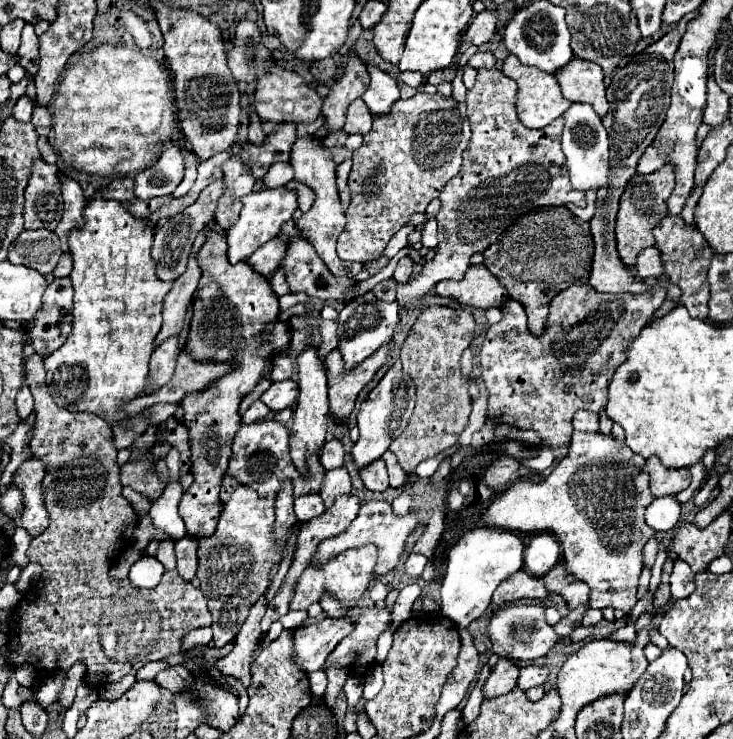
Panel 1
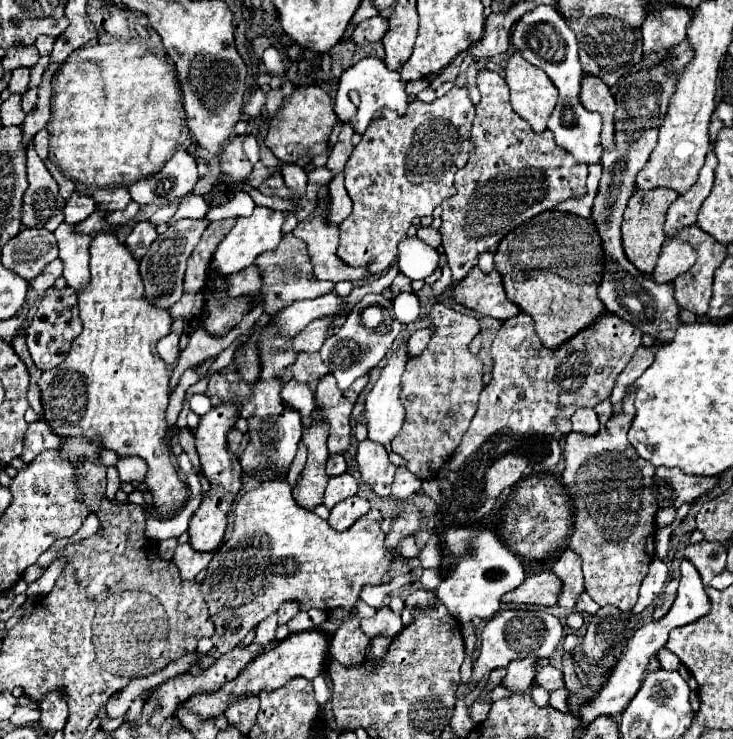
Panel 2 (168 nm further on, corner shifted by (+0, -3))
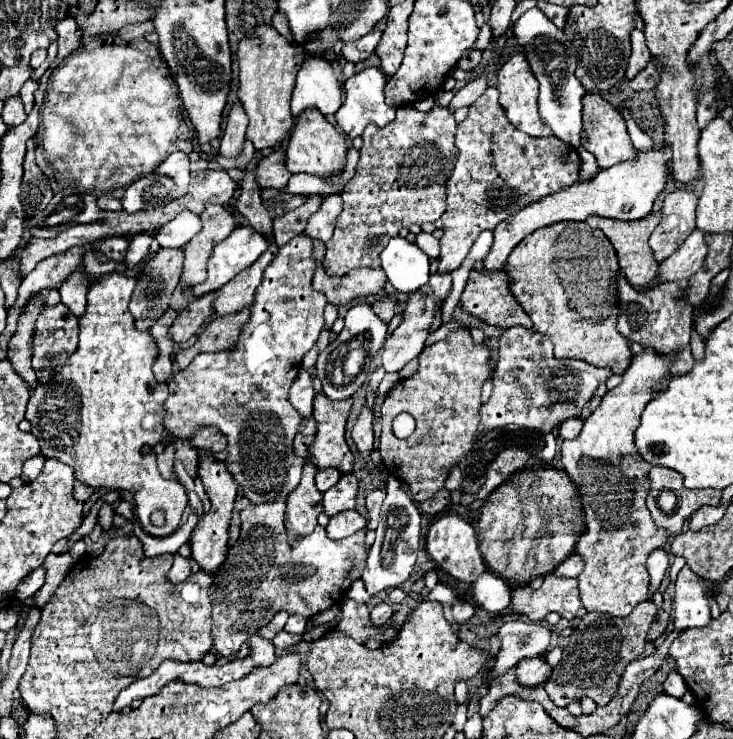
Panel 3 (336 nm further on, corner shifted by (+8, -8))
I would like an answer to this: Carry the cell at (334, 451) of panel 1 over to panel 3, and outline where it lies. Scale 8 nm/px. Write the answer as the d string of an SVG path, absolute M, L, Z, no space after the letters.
M318 469L316 473L316 487L320 493L326 493L330 487L334 487L340 481L342 473L338 469Z

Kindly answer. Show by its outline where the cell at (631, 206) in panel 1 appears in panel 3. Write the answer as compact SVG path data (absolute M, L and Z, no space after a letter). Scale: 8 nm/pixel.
M650 213L648 217L640 219L640 221L618 221L618 219L606 219L606 217L598 217L598 215L592 215L586 219L586 223L590 227L596 227L600 229L608 239L610 243L614 245L616 249L616 255L618 255L618 263L620 263L620 271L622 275L628 279L628 283L632 287L646 287L658 273L658 263L650 251L650 245L648 245L648 239L654 231L654 227L660 223L660 213Z

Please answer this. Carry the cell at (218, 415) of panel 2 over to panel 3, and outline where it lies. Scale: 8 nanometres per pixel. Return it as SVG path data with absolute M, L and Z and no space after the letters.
M202 453L200 467L198 467L198 477L204 483L204 491L206 491L210 503L212 503L212 509L196 525L196 529L194 529L192 537L190 537L190 545L192 545L192 557L200 565L200 569L210 573L210 575L214 575L220 569L220 565L226 561L226 555L228 555L228 547L226 545L228 545L228 539L230 539L228 527L230 527L234 499L236 499L236 481L230 477L230 473L224 467L224 463L216 463L210 457L210 453Z

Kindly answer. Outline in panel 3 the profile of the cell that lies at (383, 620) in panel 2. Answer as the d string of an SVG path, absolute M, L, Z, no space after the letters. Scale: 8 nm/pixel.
M380 603L380 605L372 607L372 623L374 625L386 625L392 615L394 615L394 609L388 603Z

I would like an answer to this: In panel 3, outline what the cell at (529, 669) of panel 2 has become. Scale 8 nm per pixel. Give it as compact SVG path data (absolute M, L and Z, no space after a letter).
M530 657L518 663L518 683L524 687L534 687L534 685L542 685L542 681L548 681L552 673L552 667L548 665L548 661L544 657Z

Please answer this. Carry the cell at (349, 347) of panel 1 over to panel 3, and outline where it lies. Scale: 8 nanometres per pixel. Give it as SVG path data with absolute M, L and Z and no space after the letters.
M360 303L352 305L344 317L344 329L342 333L326 347L326 351L320 353L316 363L316 377L322 381L322 391L330 399L348 399L352 397L368 379L370 361L376 351L386 341L386 323L382 323L370 305Z

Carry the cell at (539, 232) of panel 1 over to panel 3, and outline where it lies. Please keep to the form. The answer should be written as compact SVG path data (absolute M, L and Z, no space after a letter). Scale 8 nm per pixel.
M580 221L548 225L516 245L506 263L510 291L534 321L534 329L552 339L556 357L582 359L596 367L608 367L614 375L622 375L632 361L630 341L616 329L612 317L600 317L600 321L580 317L580 309L572 309L572 301L568 301L568 293L564 293L564 281L560 281L560 273L556 273L556 241L560 241L564 229L580 229Z

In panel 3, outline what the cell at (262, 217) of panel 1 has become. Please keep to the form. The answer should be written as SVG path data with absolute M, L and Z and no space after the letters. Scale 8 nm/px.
M236 227L232 235L214 247L208 259L208 279L200 285L194 285L190 293L194 297L202 297L220 289L242 269L250 267L266 249L268 241L260 233L252 231L252 227Z

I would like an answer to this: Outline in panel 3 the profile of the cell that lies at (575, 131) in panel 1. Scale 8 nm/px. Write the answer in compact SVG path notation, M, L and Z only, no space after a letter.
M538 7L526 11L514 25L514 37L522 45L528 63L540 81L540 95L538 95L538 111L544 123L554 131L554 135L572 145L580 147L582 141L582 97L584 97L584 87L582 83L574 77L576 69L576 55L574 47L568 41L566 33L560 31Z

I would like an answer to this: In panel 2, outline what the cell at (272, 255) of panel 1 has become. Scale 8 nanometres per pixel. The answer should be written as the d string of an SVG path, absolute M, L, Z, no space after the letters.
M252 264L252 268L244 268L244 272L236 272L236 276L228 276L228 296L256 296L262 288L260 270Z

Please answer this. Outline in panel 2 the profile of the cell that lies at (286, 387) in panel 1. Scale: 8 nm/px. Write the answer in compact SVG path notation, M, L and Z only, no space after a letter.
M290 380L282 386L282 400L290 408L296 408L302 416L310 416L312 410L316 408L314 392L310 390L308 384L300 384L296 380Z

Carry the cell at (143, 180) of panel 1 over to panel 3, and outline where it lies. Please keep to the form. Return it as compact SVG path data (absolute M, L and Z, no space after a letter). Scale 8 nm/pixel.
M184 151L170 153L152 175L136 179L124 193L124 211L136 213L150 205L168 205L184 197L190 183L190 161Z

